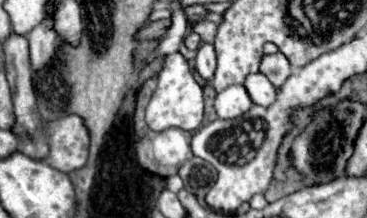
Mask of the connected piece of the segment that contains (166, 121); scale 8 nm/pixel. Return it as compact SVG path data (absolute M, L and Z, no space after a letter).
M170 53L164 57L162 69L158 73L158 85L145 111L145 121L152 131L164 131L170 127L178 127L184 131L194 131L200 127L204 117L204 101L202 87L196 83L192 75L190 63L182 53Z

